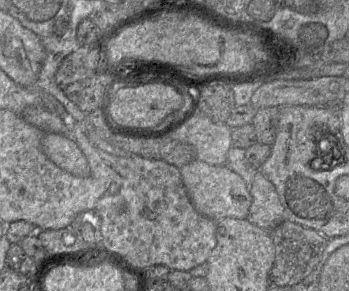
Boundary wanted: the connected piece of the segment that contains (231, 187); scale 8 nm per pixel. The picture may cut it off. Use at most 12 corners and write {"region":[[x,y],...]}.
{"region":[[226,165],[179,170],[190,201],[214,222],[247,218],[249,185]]}

